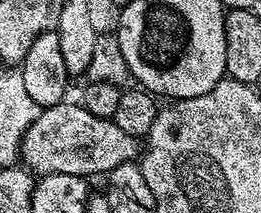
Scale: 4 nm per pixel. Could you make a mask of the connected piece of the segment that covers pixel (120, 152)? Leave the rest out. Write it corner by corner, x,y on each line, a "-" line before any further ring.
67,100
39,109
36,120
22,137
20,158
25,169
38,176
75,174
89,179
90,174
105,176
121,162
137,159
141,151
141,141
116,128
113,118
92,116
77,101

